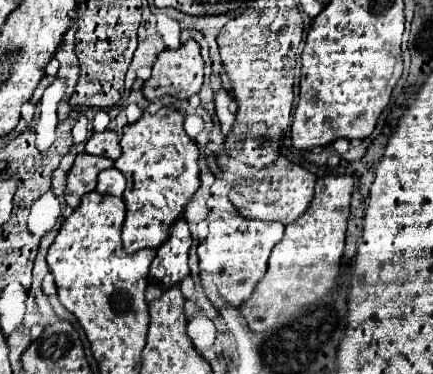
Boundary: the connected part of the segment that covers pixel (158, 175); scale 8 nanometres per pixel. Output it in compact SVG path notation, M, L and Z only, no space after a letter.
M162 106L158 112L144 112L134 124L124 126L120 140L122 156L114 160L114 166L126 176L128 188L124 192L126 220L122 228L122 242L126 252L142 248L158 248L172 222L184 212L186 204L200 186L198 178L198 146L182 128L184 116L170 106Z

